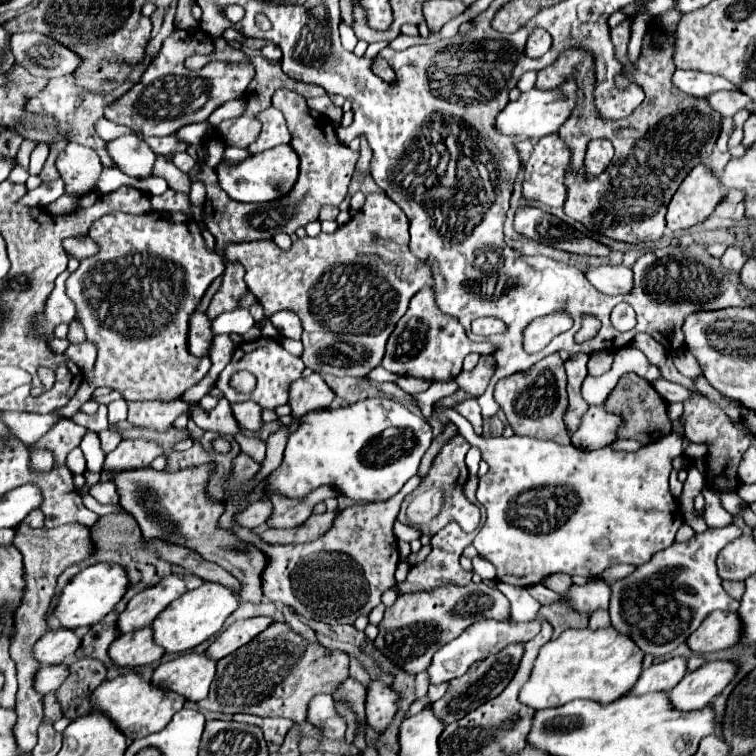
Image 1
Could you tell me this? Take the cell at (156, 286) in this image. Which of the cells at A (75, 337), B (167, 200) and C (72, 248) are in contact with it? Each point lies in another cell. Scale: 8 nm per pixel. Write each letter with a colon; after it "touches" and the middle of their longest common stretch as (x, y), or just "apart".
A: touches (82, 326)
B: touches (183, 213)
C: touches (96, 244)

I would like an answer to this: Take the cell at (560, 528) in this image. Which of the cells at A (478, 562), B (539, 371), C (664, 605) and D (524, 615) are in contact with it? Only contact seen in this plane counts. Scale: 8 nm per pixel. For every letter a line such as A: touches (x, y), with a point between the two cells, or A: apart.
A: touches (491, 563)
B: touches (543, 439)
C: touches (655, 553)
D: touches (510, 583)

